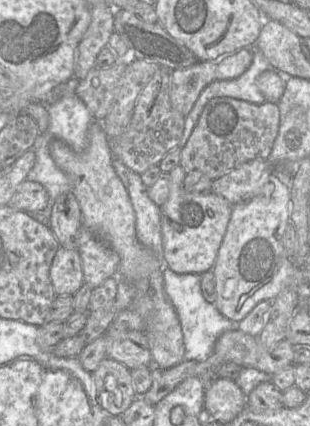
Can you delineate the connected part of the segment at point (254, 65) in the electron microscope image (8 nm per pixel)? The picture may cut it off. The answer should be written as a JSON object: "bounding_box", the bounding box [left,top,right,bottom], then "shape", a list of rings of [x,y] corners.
{"bounding_box":[179,46,273,148],"shape":[[[252,46],[253,60],[249,68],[239,77],[231,80],[216,80],[200,93],[193,108],[184,118],[184,130],[179,147],[183,148],[190,137],[205,105],[214,97],[232,97],[254,104],[267,102],[256,86],[257,77],[264,71],[273,69],[263,53]]]}

